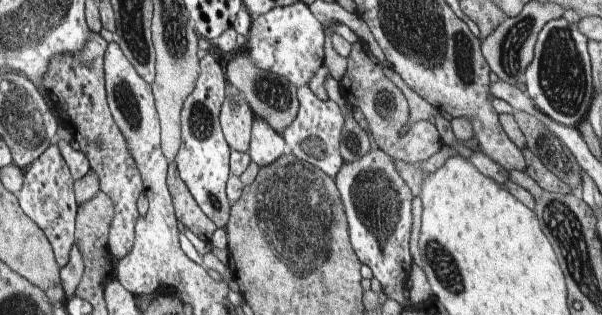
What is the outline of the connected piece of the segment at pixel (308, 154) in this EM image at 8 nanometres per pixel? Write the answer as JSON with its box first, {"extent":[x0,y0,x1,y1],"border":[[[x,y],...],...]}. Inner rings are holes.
{"extent":[281,85,346,179],"border":[[[308,85],[298,89],[298,102],[298,114],[293,123],[281,134],[286,141],[287,150],[301,160],[307,159],[315,167],[323,167],[323,171],[327,171],[327,175],[335,179],[344,166],[339,145],[346,119],[343,119],[336,102],[330,98],[327,101],[317,98]]]}

